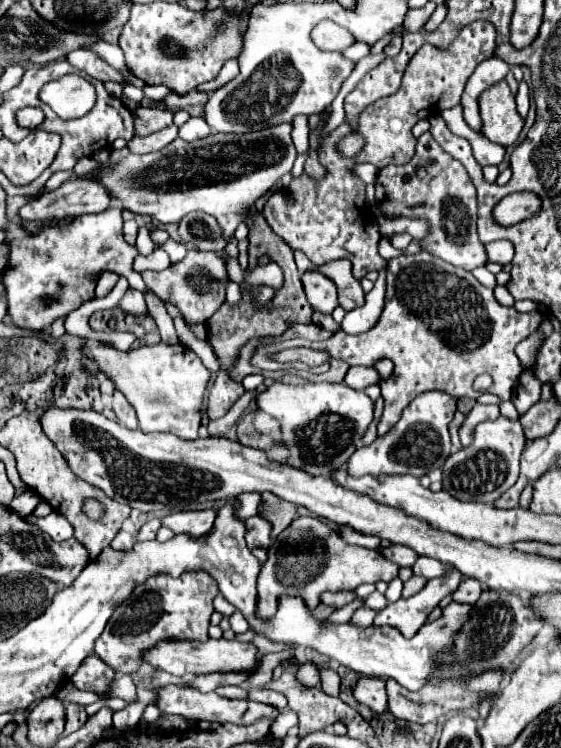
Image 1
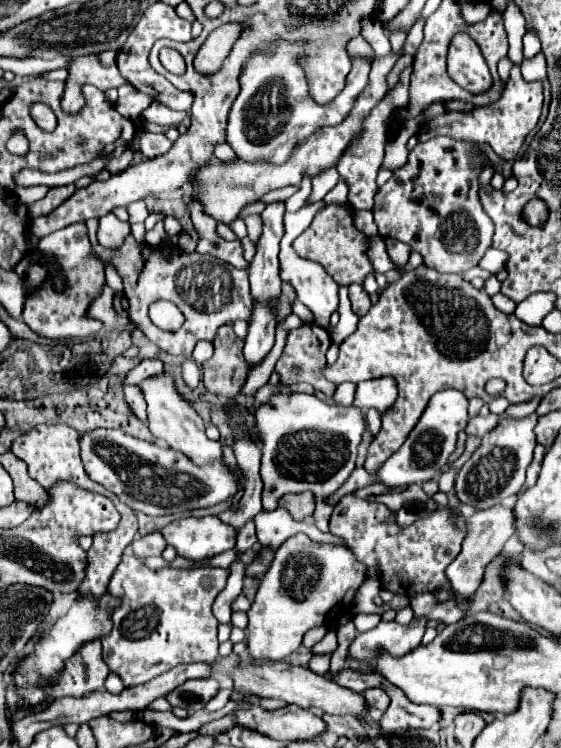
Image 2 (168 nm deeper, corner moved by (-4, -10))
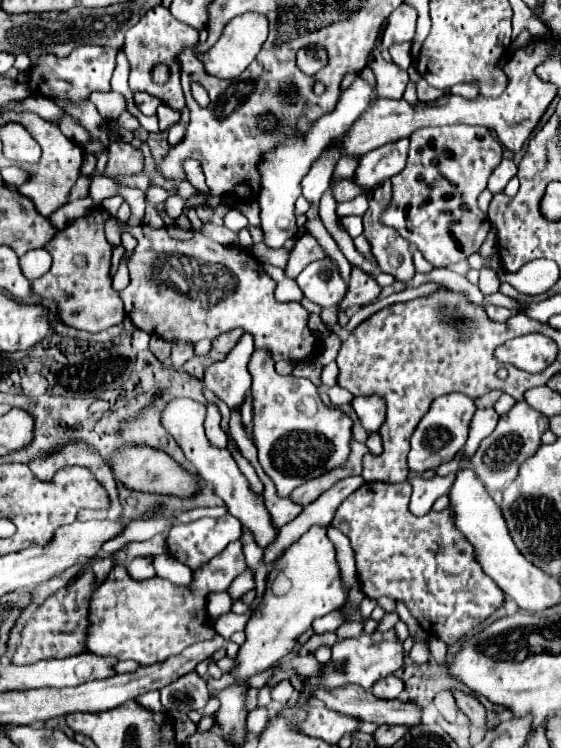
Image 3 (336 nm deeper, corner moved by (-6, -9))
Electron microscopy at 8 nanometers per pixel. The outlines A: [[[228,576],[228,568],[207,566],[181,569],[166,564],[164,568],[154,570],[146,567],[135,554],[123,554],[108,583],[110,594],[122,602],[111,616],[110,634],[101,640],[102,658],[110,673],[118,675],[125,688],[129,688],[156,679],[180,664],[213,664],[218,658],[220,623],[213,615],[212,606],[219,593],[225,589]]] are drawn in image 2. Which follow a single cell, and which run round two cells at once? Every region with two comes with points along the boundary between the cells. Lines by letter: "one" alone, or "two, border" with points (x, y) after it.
A: one

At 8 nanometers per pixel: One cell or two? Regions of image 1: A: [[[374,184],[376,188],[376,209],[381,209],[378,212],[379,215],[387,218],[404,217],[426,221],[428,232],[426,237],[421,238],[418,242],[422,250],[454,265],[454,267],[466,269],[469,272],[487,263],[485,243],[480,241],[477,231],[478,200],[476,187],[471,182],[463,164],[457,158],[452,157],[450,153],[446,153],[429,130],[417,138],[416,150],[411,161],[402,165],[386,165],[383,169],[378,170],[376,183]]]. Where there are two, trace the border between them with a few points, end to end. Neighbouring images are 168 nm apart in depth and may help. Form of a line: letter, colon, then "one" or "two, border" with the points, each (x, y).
A: one

